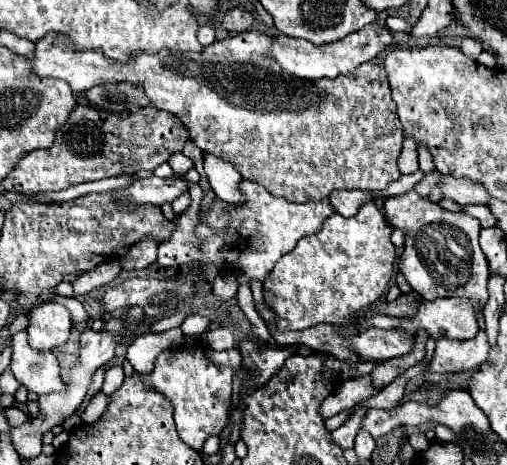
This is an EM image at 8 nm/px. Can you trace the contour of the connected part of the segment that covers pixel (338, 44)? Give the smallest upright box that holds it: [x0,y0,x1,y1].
[271,23,393,81]

